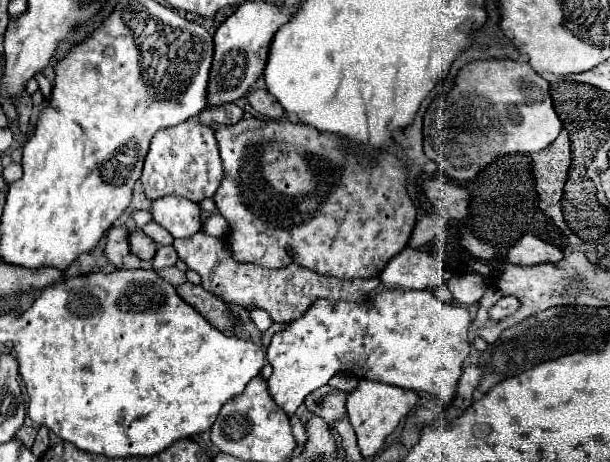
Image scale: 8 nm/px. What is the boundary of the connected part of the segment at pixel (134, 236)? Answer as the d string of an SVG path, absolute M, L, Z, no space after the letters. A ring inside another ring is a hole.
M140 228L128 232L128 244L130 244L130 252L136 254L140 260L152 260L156 252L156 242L148 238Z

